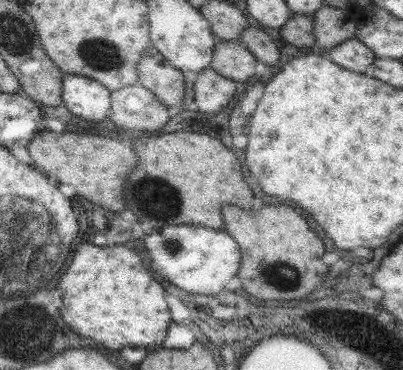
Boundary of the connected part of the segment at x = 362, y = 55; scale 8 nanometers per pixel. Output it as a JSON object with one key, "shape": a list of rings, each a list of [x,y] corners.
{"shape":[[[357,38],[346,40],[327,53],[329,60],[337,66],[362,75],[375,58],[373,52]]]}

